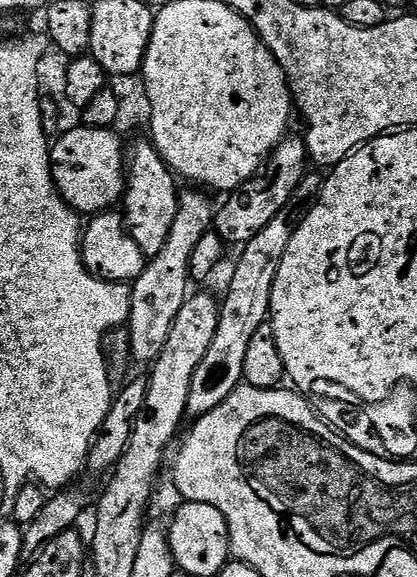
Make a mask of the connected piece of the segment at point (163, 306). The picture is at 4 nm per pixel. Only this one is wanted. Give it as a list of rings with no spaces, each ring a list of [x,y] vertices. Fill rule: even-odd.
[[[188,190],[192,191],[180,191],[178,217],[174,217],[174,226],[170,228],[170,237],[166,237],[166,245],[162,245],[162,253],[147,260],[144,272],[131,284],[132,304],[126,326],[130,333],[132,358],[137,364],[151,365],[162,353],[166,337],[170,337],[174,317],[178,317],[178,309],[182,309],[190,294],[190,257],[198,241],[202,241],[204,234],[214,227],[214,203],[212,207],[203,190]]]

